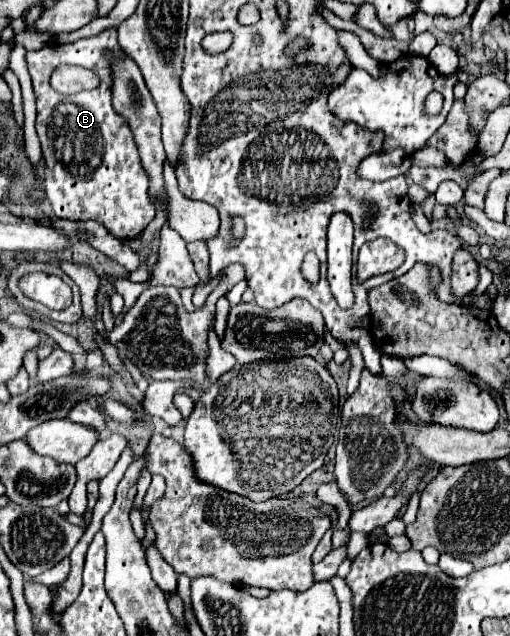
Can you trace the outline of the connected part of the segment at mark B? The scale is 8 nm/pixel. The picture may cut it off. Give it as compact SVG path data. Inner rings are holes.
M115 28L71 44L51 44L27 52L27 66L37 96L37 134L47 166L45 192L57 218L97 220L115 238L131 240L155 218L155 208L147 198L147 176L139 162L131 130L111 106L111 70L101 50L121 52ZM59 64L89 68L101 82L95 90L63 96L49 84L53 68Z

